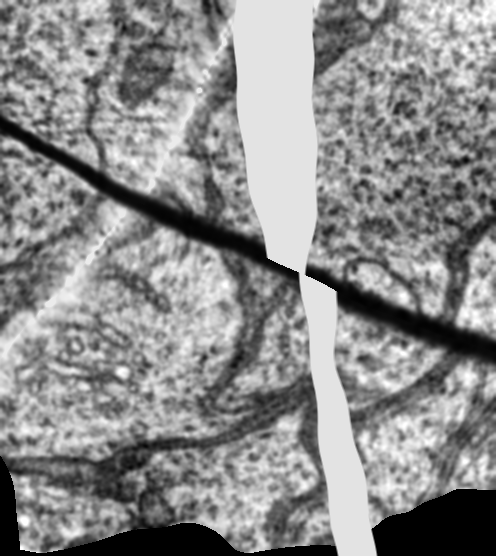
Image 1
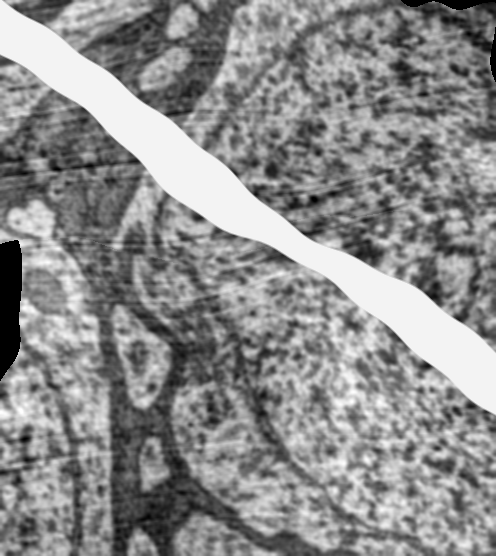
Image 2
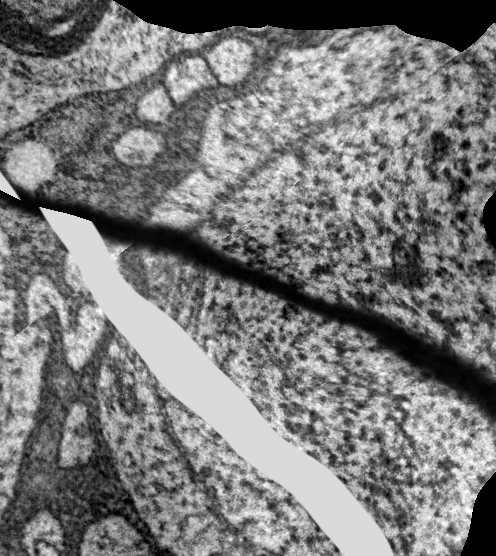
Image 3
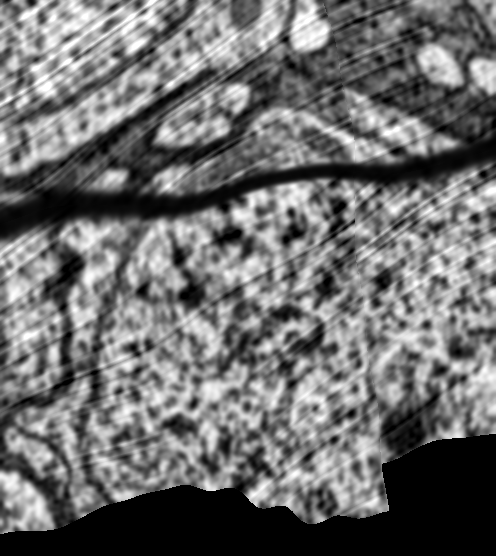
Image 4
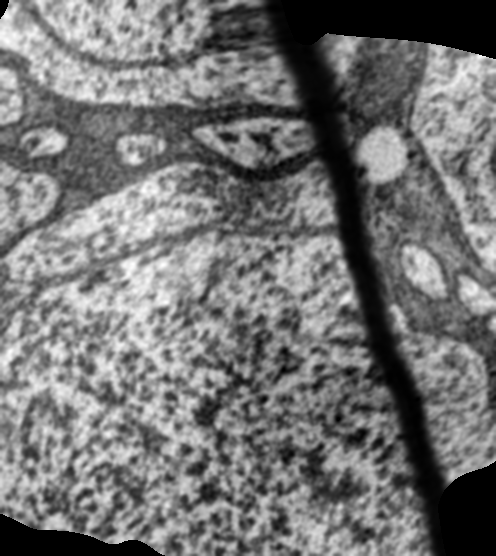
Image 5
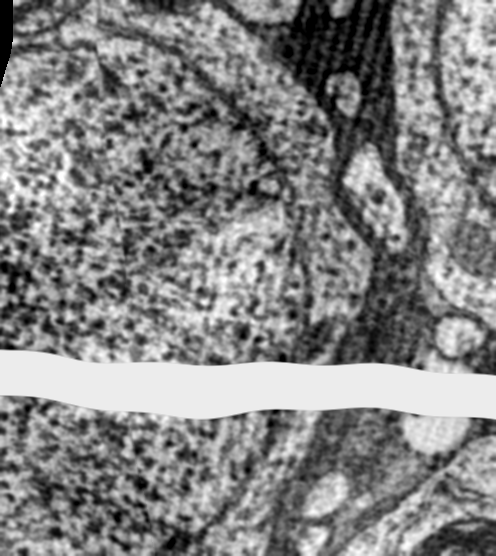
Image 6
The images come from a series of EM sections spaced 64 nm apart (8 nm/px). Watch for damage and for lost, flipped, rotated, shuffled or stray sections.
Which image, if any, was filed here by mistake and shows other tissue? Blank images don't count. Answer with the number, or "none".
1

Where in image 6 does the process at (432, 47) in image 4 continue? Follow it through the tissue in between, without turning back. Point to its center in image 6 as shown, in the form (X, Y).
(330, 493)

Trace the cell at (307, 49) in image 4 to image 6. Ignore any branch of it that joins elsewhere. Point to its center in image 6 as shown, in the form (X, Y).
(457, 336)

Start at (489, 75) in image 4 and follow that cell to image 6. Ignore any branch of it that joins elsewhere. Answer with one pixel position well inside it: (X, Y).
(309, 545)

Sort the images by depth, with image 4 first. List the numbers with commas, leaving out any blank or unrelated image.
4, 2, 3, 5, 6

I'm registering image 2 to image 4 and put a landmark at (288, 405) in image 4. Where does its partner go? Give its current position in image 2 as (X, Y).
(469, 308)

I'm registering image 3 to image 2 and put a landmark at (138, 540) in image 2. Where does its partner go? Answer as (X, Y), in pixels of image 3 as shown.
(37, 520)

